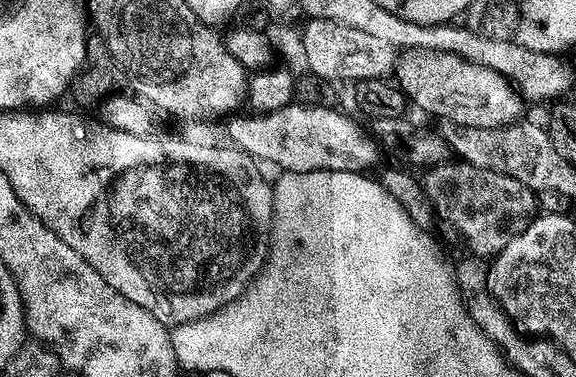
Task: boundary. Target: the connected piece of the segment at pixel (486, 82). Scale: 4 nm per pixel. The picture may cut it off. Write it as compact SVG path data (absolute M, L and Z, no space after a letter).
M403 50L398 55L393 78L399 89L407 95L412 107L420 106L427 114L448 118L446 121L456 126L472 126L482 130L495 126L504 127L516 121L523 106L525 107L524 99L507 78L479 64L465 62L461 56L440 50Z

